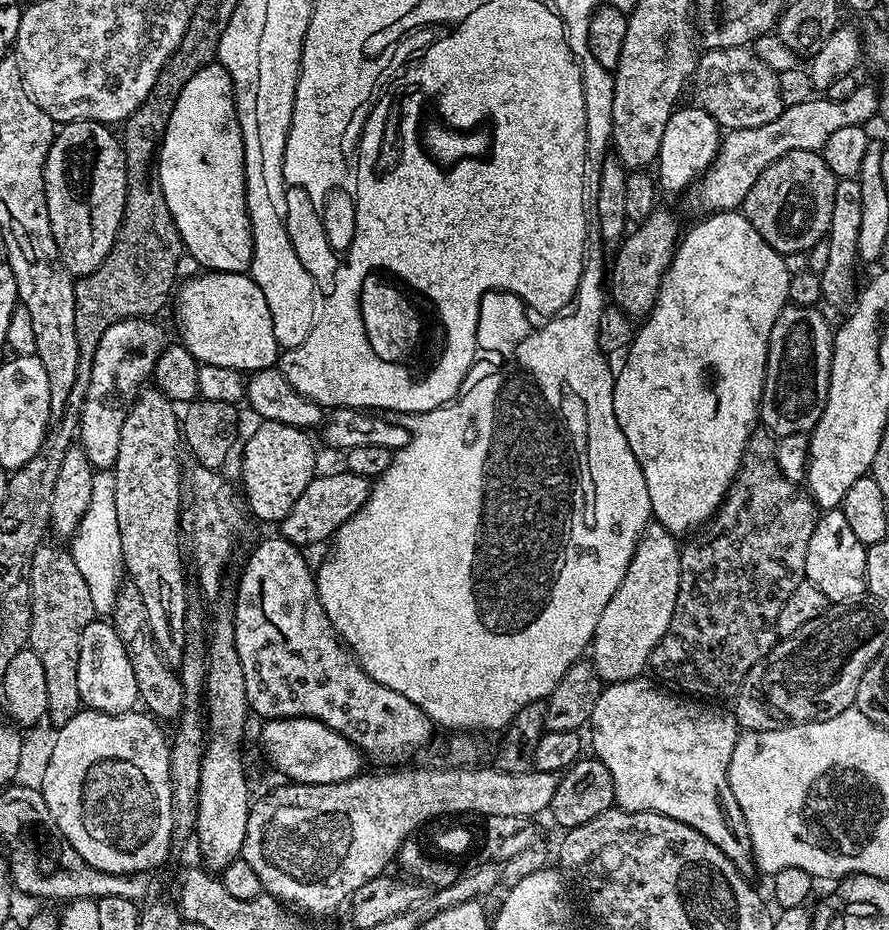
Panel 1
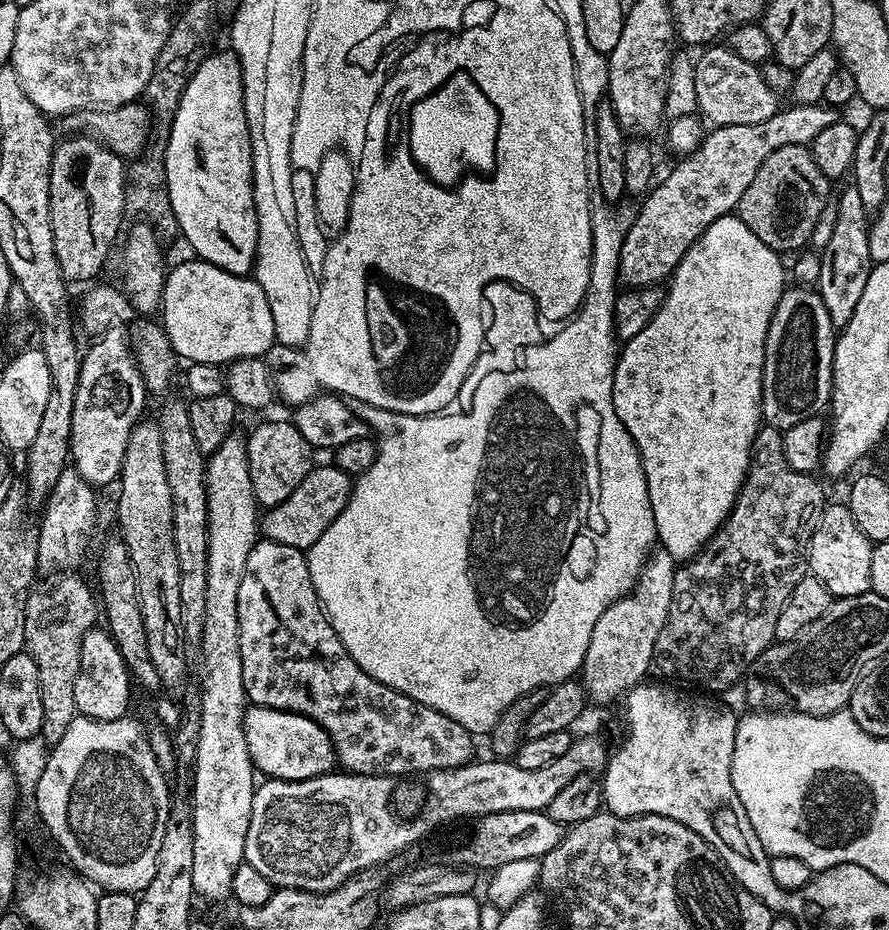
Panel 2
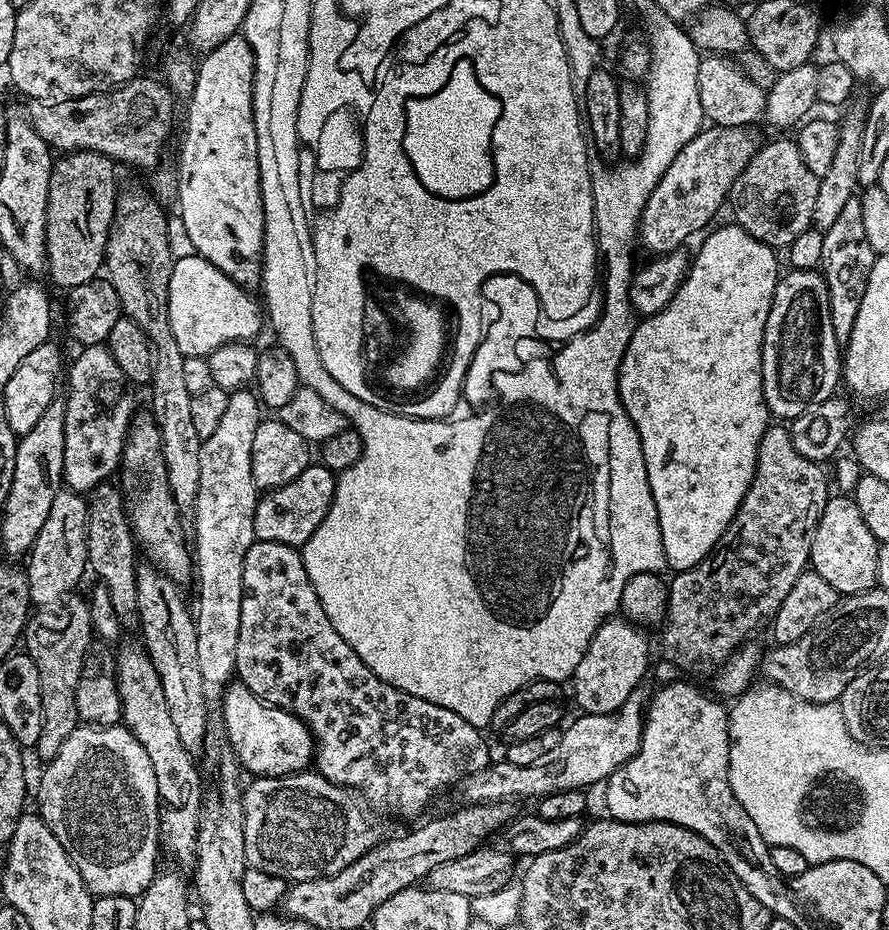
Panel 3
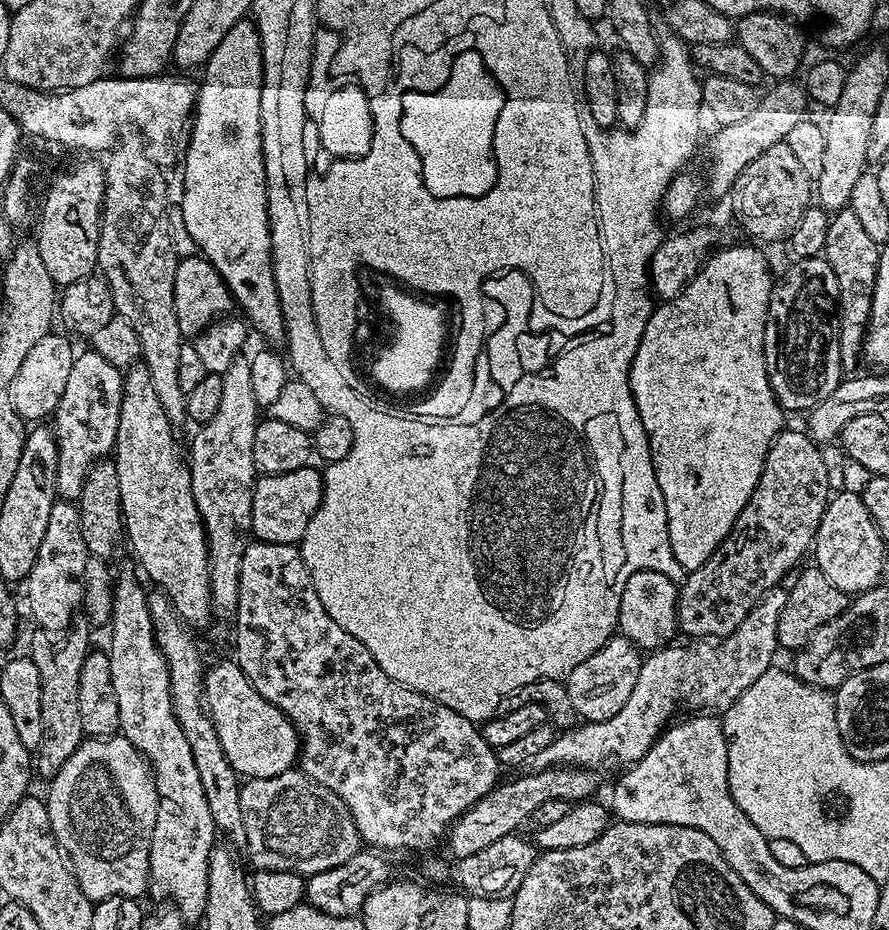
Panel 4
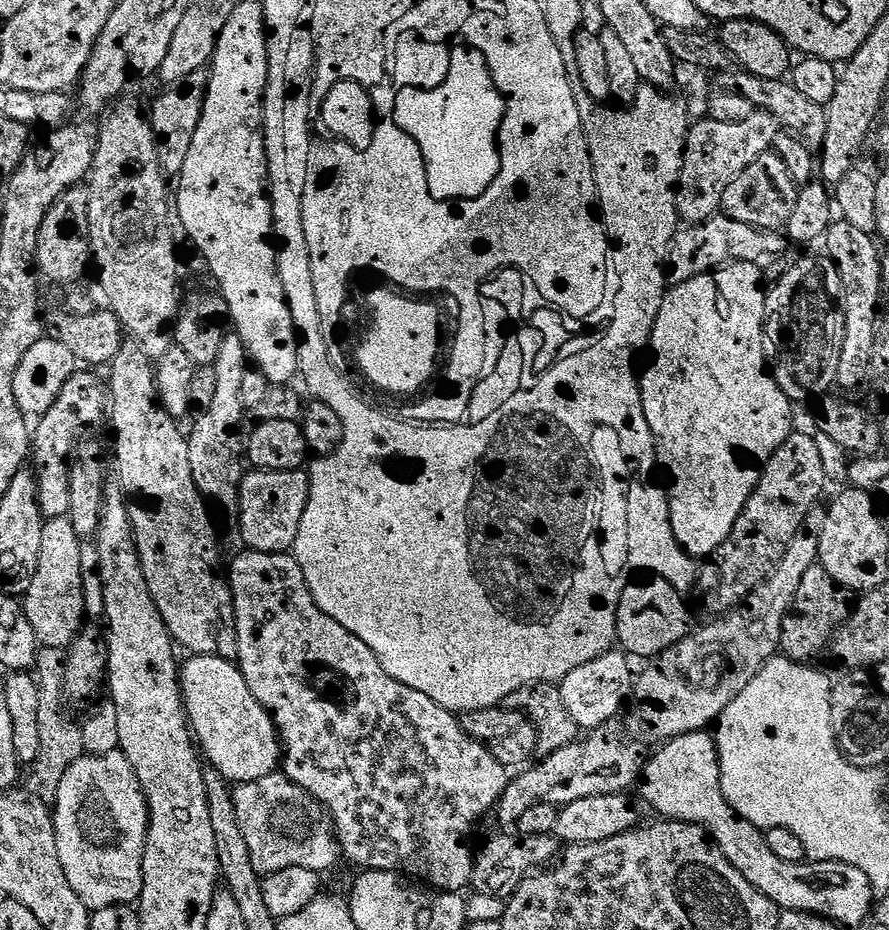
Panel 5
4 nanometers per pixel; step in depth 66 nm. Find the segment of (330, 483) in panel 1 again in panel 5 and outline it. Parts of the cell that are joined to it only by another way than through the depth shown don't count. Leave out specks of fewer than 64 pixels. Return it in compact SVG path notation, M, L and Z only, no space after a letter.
M303 467L290 470L252 468L245 471L239 482L234 517L240 523L240 536L245 549L263 552L288 552L298 534L298 521L306 510L308 473Z

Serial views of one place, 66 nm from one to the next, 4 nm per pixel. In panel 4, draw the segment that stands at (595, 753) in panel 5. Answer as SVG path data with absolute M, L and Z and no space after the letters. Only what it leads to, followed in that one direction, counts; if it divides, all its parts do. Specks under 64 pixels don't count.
M544 766L541 772L530 772L517 780L505 779L491 788L474 806L470 806L452 823L446 837L448 852L453 861L470 858L470 854L478 854L478 850L498 842L498 838L506 838L521 831L524 823L528 824L532 815L542 802L550 799L562 799L569 802L583 802L593 795L592 791L599 786L600 780L595 771L571 766Z

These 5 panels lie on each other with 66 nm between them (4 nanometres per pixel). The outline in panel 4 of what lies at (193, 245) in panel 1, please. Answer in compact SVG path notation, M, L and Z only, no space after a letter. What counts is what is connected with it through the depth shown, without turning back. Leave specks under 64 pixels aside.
M251 19L239 20L226 30L226 38L218 42L203 72L192 140L182 157L184 193L180 196L180 216L189 238L220 272L238 308L240 304L243 319L272 343L269 345L280 346L285 343L284 315L272 269L260 121L264 63L260 35Z

